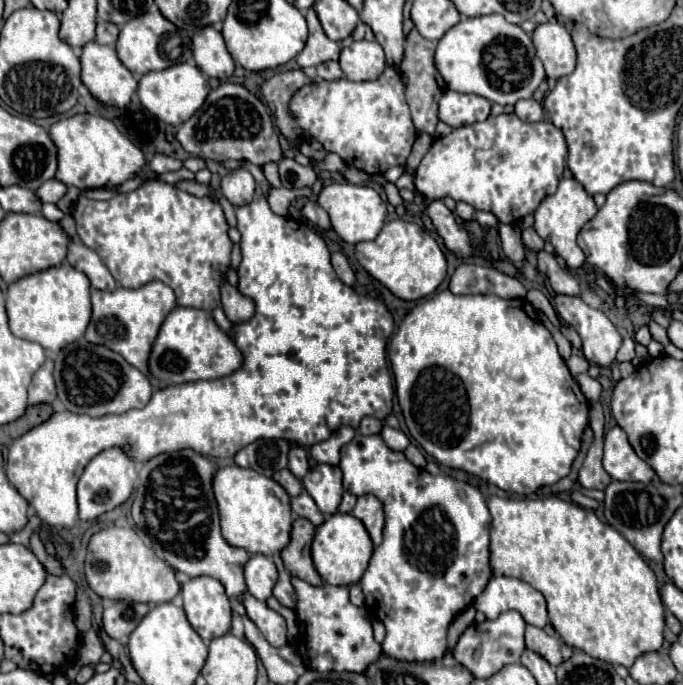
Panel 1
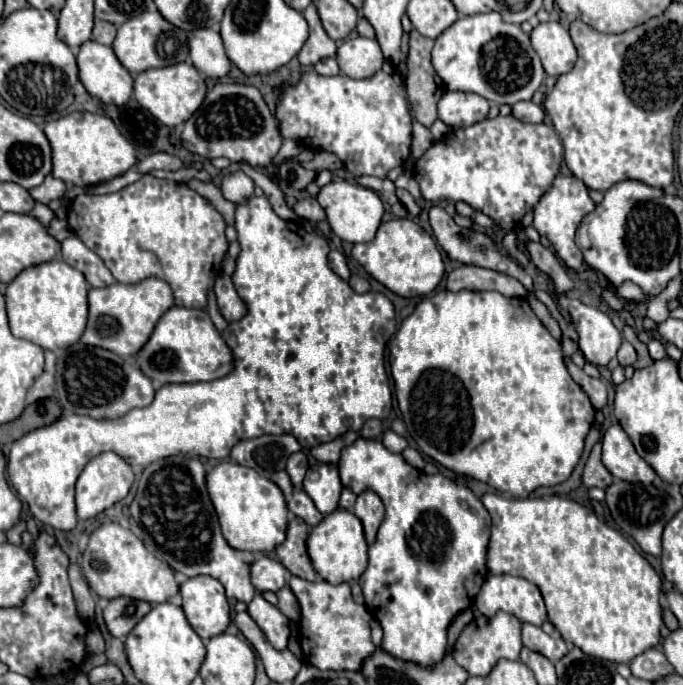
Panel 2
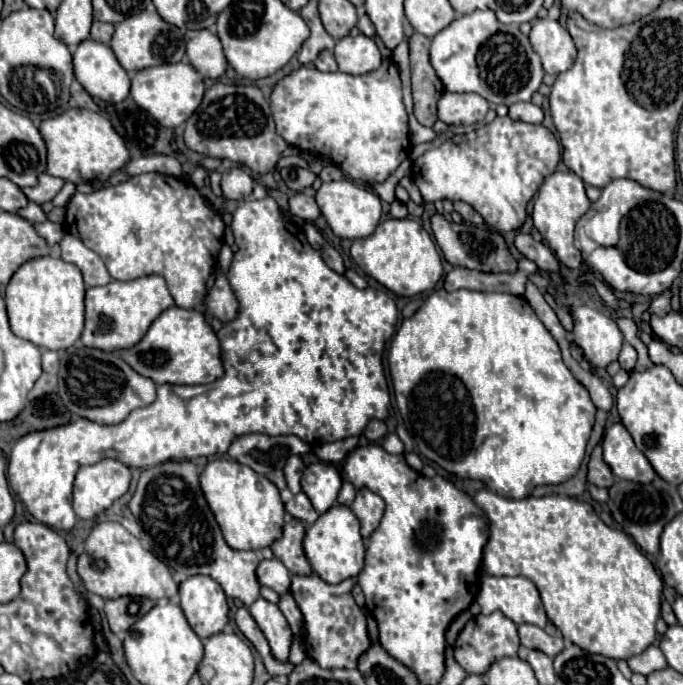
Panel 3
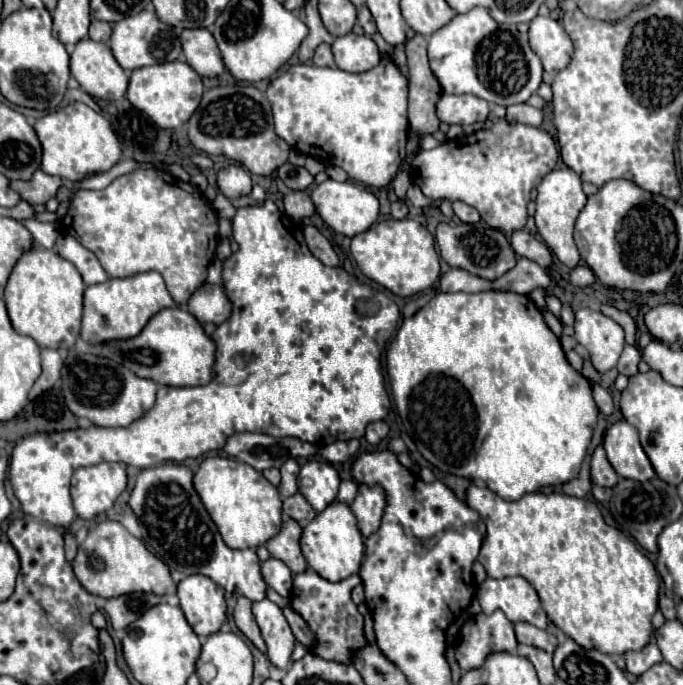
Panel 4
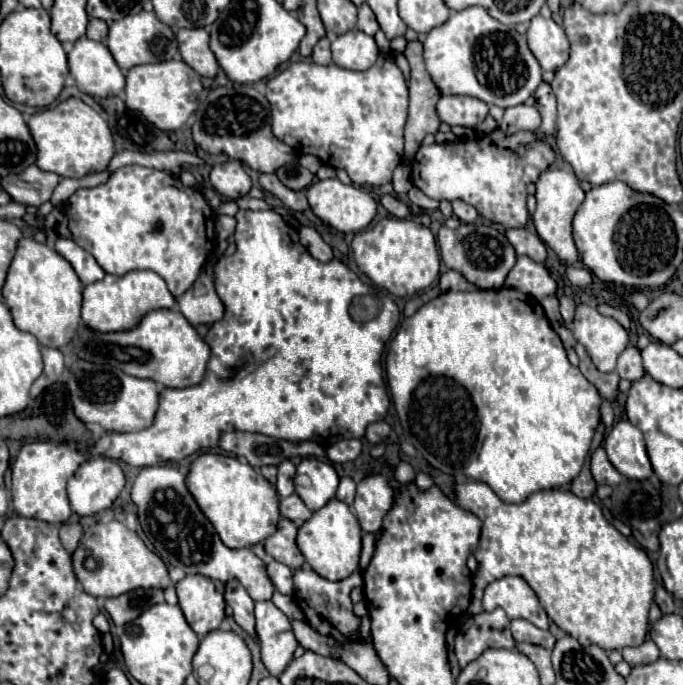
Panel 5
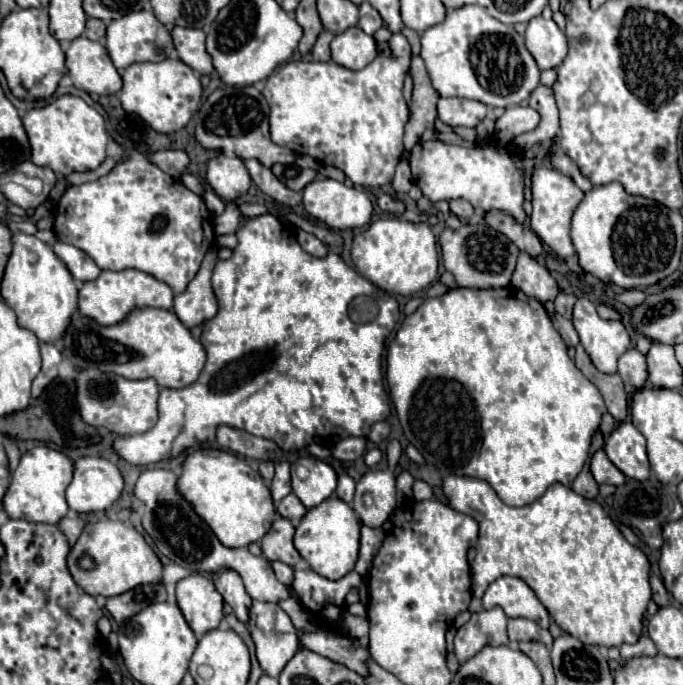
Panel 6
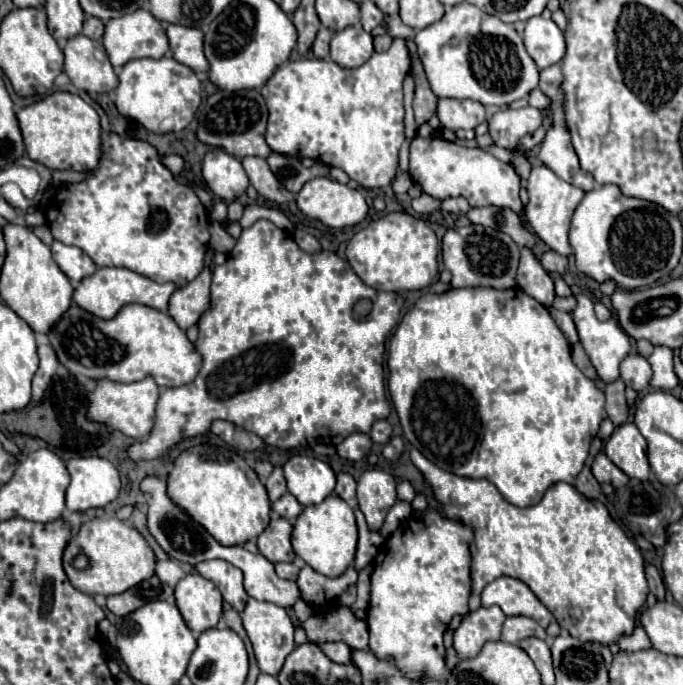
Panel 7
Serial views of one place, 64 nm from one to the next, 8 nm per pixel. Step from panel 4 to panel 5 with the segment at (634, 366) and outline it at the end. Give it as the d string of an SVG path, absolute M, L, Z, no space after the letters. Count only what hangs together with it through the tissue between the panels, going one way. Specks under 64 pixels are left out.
M628 346L620 356L618 356L618 366L616 372L620 374L620 378L628 380L628 382L636 382L640 380L646 372L642 366L642 356L640 350L636 346Z

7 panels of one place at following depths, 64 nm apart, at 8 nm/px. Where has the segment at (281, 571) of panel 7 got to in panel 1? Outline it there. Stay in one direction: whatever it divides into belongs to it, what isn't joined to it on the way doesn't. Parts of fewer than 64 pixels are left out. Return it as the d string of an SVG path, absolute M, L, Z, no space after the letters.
M256 554L244 566L244 576L246 576L248 592L256 596L258 600L266 600L268 596L272 596L272 588L276 584L278 570L272 558Z

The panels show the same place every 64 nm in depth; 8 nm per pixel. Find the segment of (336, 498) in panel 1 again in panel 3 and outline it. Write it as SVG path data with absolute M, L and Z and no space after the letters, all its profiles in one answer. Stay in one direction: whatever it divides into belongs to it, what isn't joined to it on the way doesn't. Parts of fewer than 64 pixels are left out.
M314 462L304 468L300 484L302 484L302 492L306 492L306 496L310 498L314 510L322 514L336 504L342 478L334 464Z

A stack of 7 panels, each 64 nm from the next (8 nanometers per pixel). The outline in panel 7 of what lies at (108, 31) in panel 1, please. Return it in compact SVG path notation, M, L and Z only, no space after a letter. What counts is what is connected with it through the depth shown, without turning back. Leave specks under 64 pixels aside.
M88 16L88 18L84 20L82 34L84 34L84 36L88 36L88 38L92 38L92 40L100 40L100 38L102 38L102 34L104 34L104 24L102 24L98 18Z

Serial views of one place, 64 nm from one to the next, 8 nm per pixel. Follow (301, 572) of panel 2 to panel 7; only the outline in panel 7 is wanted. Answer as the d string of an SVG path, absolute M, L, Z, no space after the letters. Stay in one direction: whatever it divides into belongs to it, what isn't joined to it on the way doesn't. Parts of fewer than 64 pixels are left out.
M274 516L268 528L258 536L258 550L270 562L294 562L296 554L290 544L292 524L284 518Z

